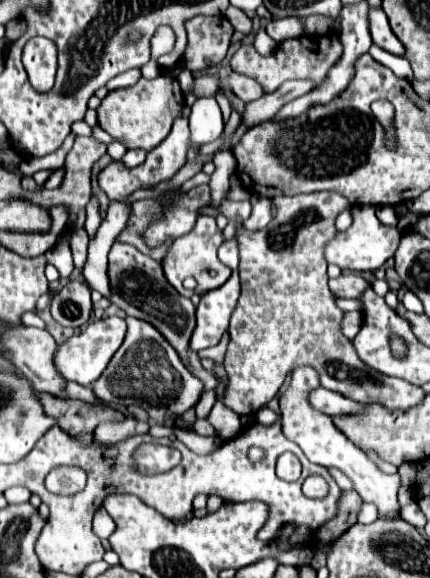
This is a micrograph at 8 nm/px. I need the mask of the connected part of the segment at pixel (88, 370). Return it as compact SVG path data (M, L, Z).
M111 316L111 318L103 318L103 320L95 320L91 322L81 334L69 338L63 346L57 348L55 354L55 366L59 368L59 372L71 380L71 382L79 382L83 386L91 386L107 368L109 360L113 358L113 354L119 350L123 338L127 332L127 324L123 318Z

